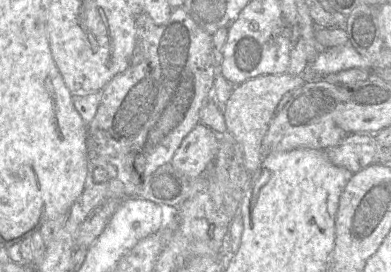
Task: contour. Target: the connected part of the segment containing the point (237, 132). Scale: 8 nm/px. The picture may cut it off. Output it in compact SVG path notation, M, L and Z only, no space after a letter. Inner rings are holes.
M352 68L327 75L307 75L306 70L301 75L290 75L288 73L259 75L236 85L223 107L223 114L227 133L233 136L242 149L246 170L253 173L261 165L263 160L262 140L275 115L276 107L285 93L293 91L311 80L324 80L340 85L353 84L367 80L370 72L372 70Z

